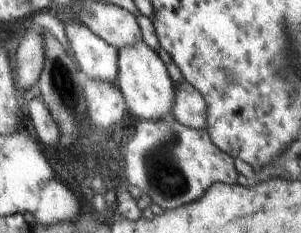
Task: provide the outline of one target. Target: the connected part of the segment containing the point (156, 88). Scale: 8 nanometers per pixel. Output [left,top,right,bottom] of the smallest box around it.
[117,41,174,121]

